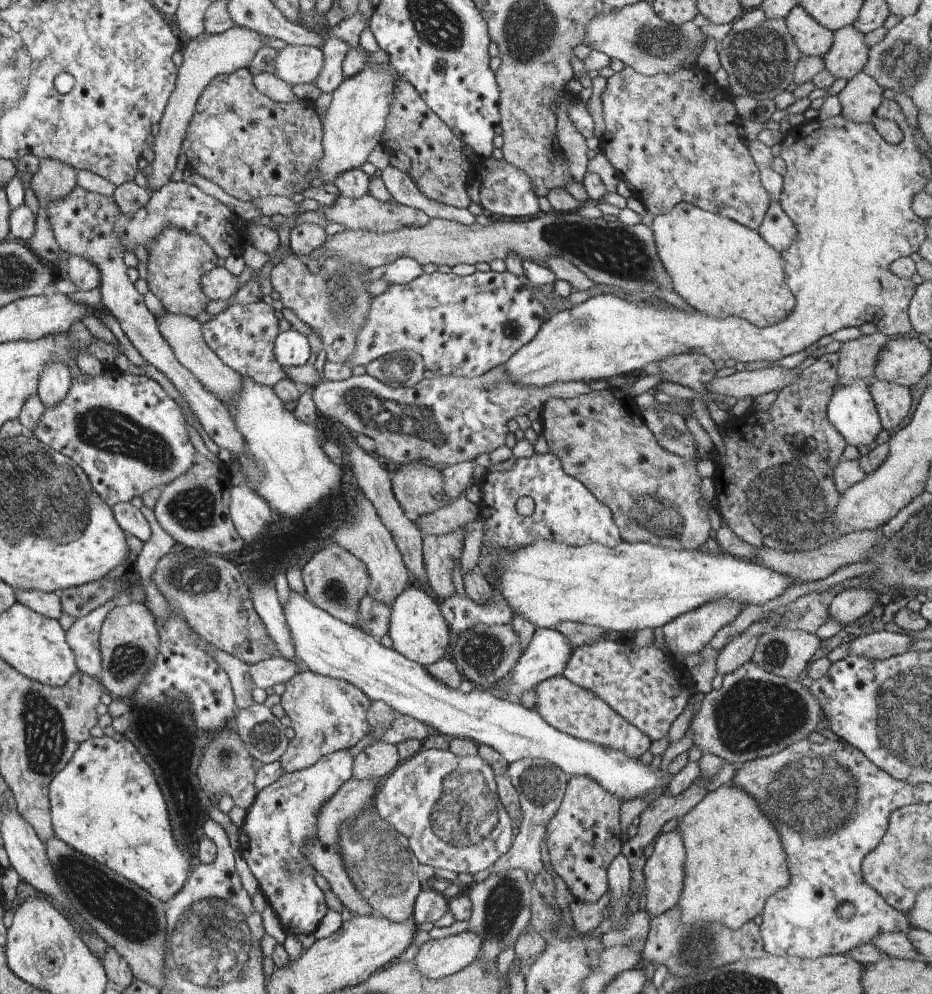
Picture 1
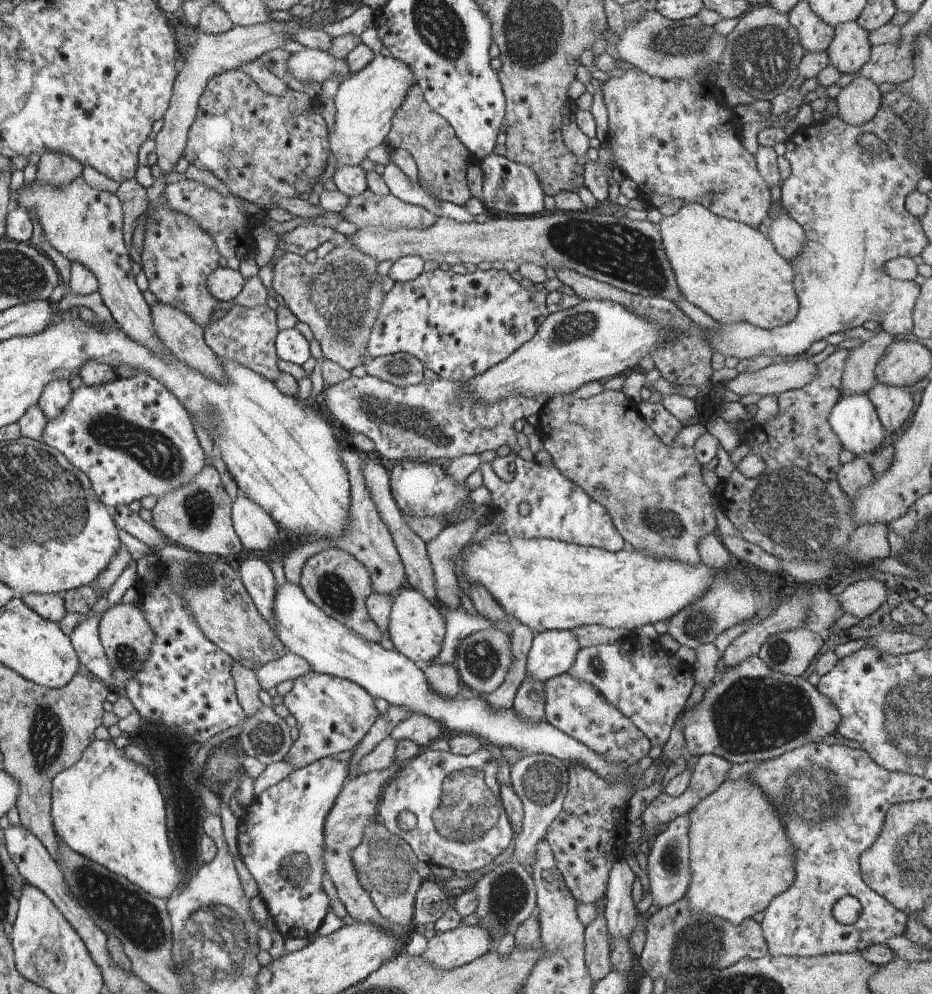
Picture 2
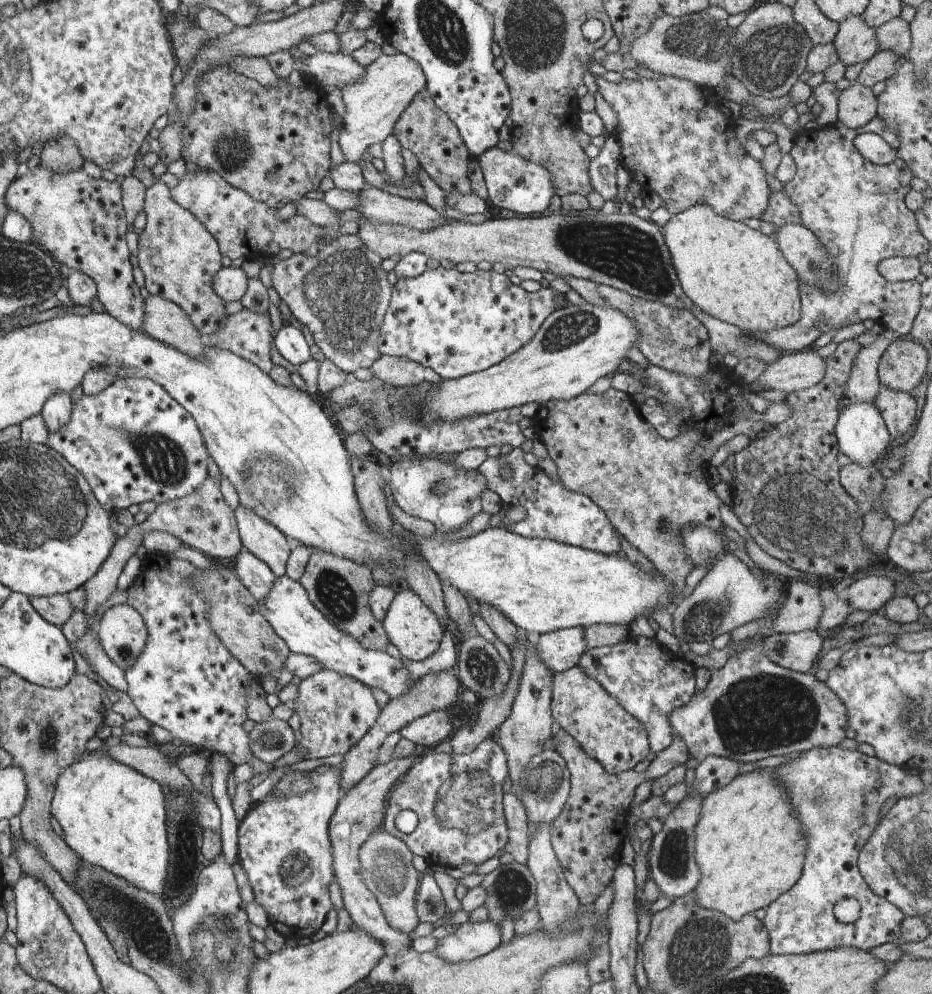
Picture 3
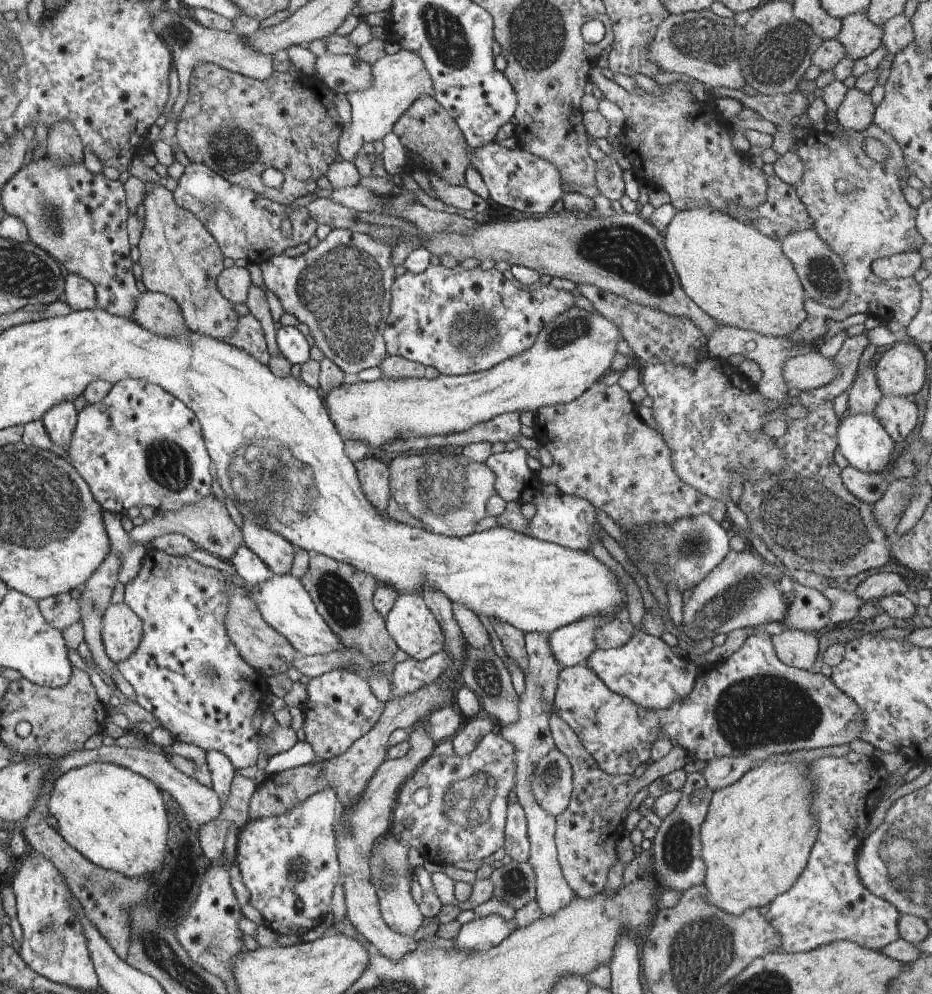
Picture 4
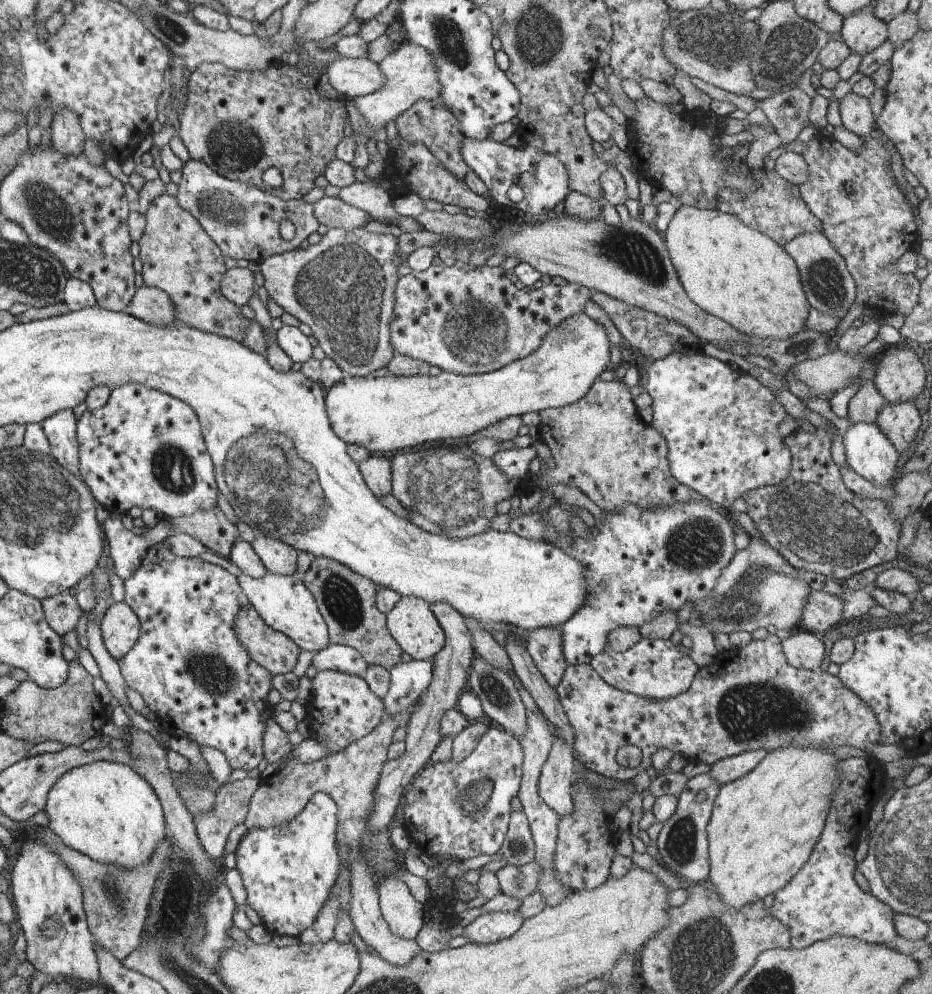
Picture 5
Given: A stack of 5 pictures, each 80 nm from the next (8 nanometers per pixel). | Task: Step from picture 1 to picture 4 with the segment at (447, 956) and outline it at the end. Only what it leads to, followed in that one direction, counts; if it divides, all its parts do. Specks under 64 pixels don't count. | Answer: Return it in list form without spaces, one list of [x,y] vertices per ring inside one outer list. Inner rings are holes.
[[[498,913],[478,917],[461,926],[455,938],[455,948],[463,951],[487,951],[508,938],[514,929],[515,920],[506,920]]]

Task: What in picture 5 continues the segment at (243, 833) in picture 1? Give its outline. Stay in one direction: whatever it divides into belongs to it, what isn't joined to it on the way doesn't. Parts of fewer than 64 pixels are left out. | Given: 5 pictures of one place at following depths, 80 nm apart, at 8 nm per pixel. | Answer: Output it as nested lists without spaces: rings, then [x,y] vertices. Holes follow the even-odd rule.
[[[317,792],[312,795],[310,802],[303,808],[303,811],[296,815],[294,819],[290,820],[284,828],[267,828],[267,829],[254,829],[248,831],[240,841],[236,849],[236,866],[235,869],[240,873],[247,899],[245,904],[251,906],[262,919],[262,924],[266,927],[268,932],[273,935],[288,935],[289,937],[299,937],[306,928],[310,928],[315,918],[323,908],[323,904],[331,895],[331,888],[334,887],[336,879],[338,879],[339,870],[343,867],[342,860],[338,860],[338,852],[336,852],[336,801],[328,793]]]

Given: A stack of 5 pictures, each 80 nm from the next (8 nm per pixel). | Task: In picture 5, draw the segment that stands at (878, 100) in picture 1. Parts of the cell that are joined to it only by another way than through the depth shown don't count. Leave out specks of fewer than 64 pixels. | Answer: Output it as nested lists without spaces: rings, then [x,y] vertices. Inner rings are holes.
[[[850,92],[839,103],[844,128],[862,138],[868,137],[876,124],[869,100]]]

